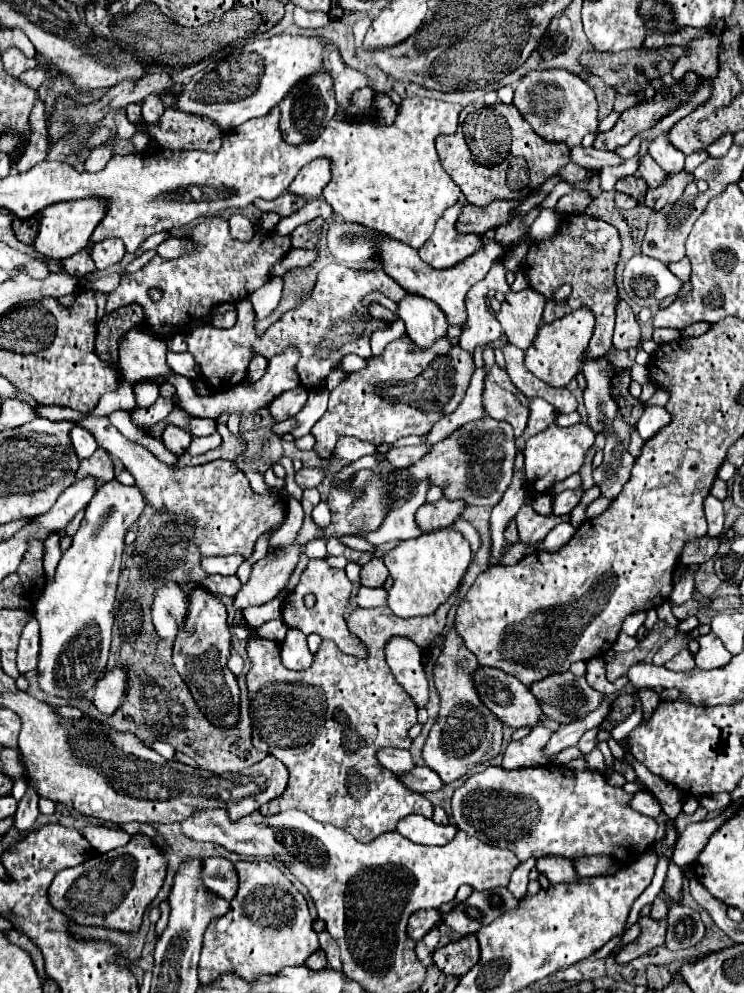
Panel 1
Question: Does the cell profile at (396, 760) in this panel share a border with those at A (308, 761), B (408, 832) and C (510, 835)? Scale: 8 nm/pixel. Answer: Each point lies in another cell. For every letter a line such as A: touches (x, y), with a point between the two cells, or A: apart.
A: touches (379, 760)
B: apart
C: apart

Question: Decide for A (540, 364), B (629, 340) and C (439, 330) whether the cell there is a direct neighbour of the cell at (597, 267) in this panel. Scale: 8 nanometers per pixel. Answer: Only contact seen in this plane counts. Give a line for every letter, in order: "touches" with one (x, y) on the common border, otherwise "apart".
A: touches (576, 311)
B: touches (614, 323)
C: apart

